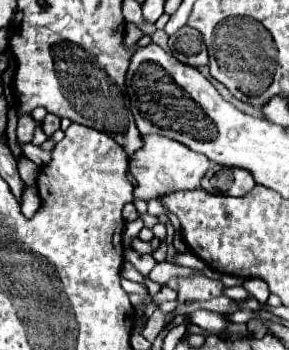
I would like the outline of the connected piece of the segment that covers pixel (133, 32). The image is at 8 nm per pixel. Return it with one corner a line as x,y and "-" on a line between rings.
127,23
125,26
124,45
131,47
135,45
141,38
143,33
133,23

